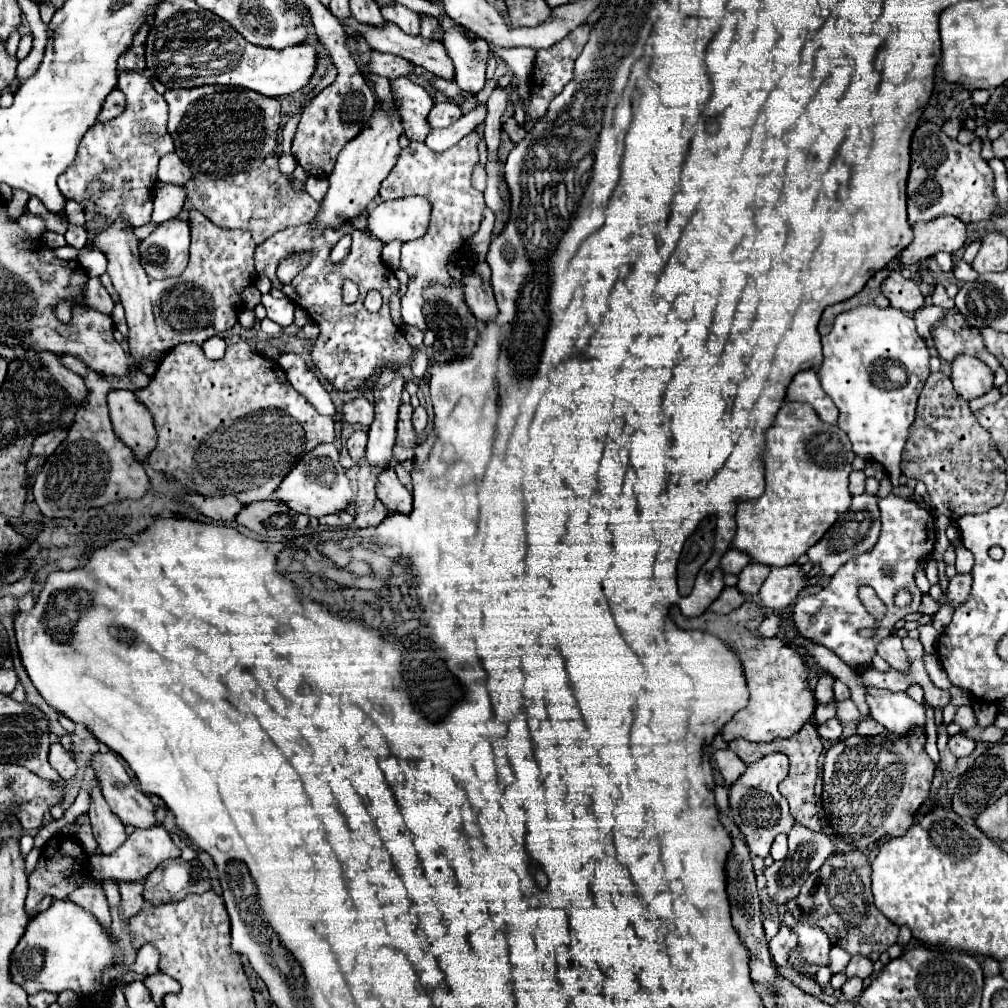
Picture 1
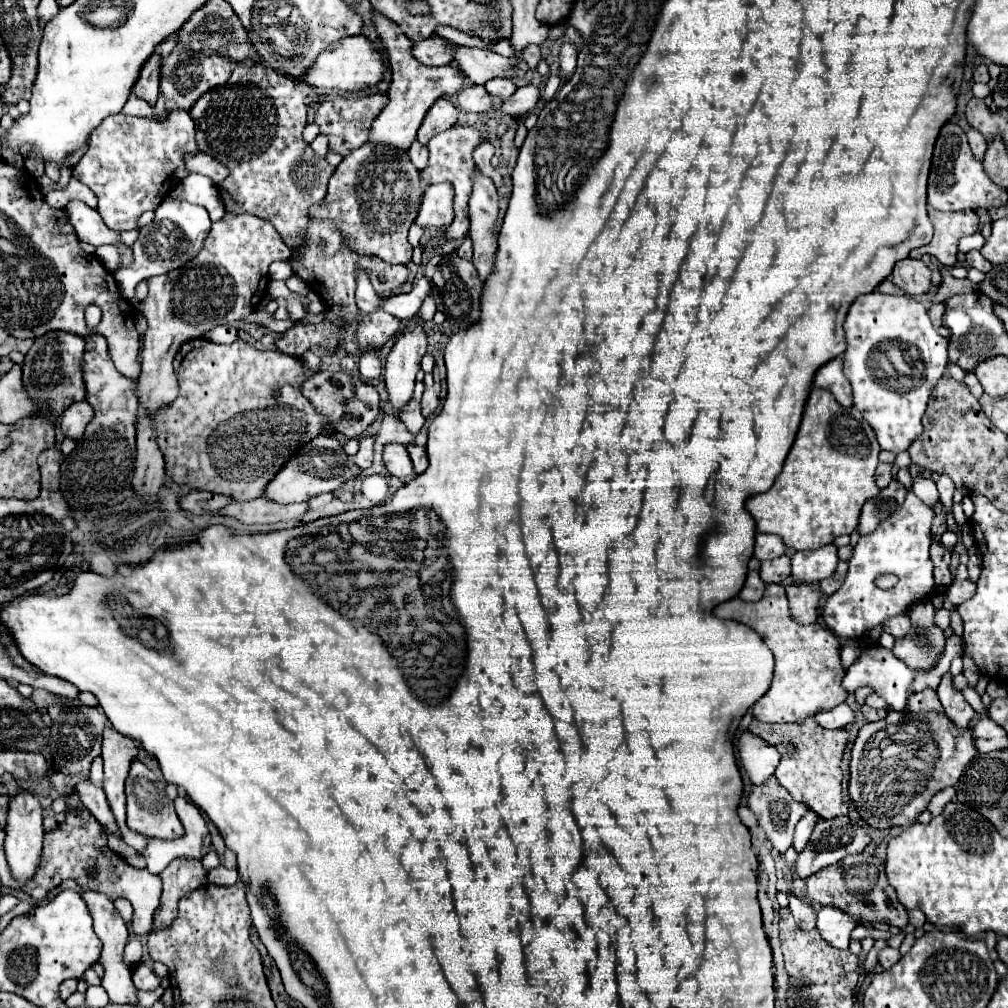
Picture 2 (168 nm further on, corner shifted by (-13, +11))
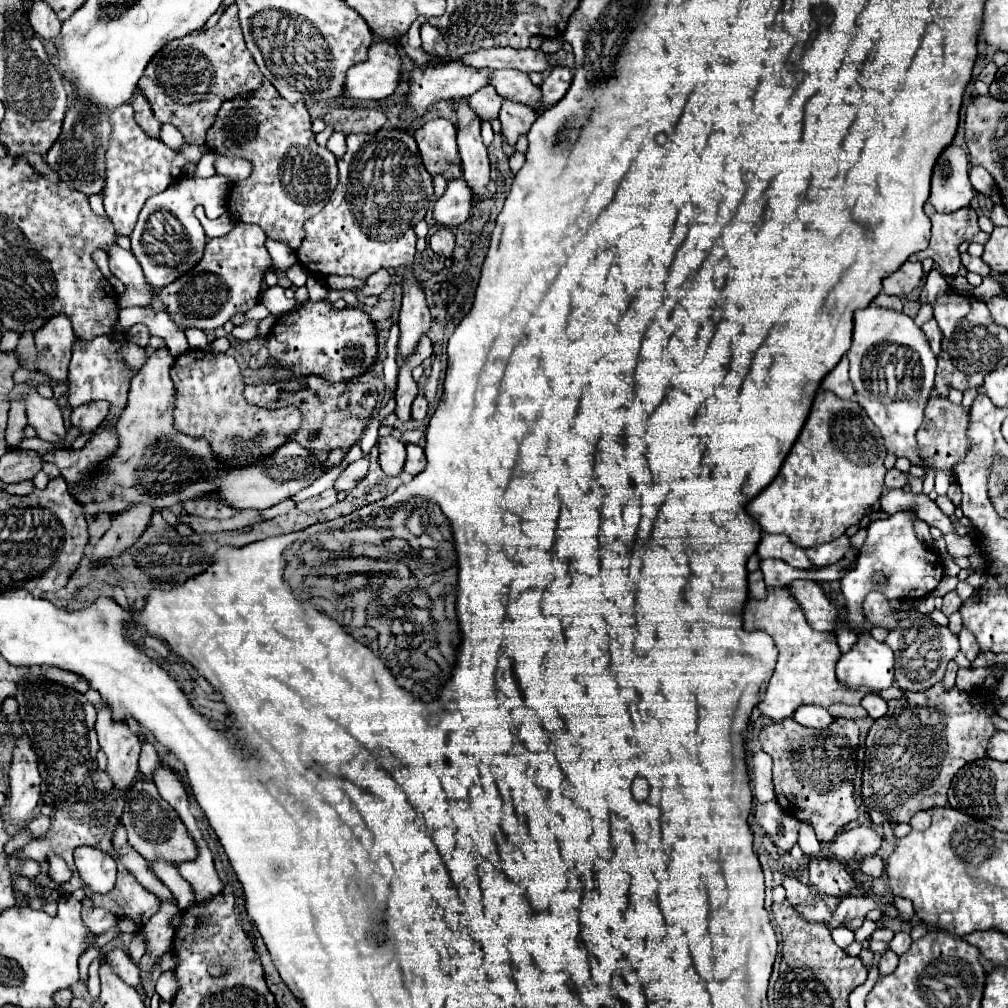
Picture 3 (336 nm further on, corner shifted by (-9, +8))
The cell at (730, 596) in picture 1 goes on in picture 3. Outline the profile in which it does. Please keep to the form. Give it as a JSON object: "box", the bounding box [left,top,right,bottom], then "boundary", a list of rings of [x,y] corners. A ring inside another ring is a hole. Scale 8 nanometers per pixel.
{"box":[749,570,767,600],"boundary":[[[761,570],[749,574],[749,596],[757,598],[757,600],[767,596],[767,586],[763,582],[763,572]]]}

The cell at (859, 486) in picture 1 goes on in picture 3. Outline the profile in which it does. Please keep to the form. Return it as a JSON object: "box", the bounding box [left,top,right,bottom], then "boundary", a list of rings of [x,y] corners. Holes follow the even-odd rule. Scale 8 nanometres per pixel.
{"box":[885,468,907,490],"boundary":[[[897,468],[889,470],[887,476],[885,476],[885,486],[891,490],[891,488],[905,488],[907,486],[907,474],[905,472],[899,472]]]}

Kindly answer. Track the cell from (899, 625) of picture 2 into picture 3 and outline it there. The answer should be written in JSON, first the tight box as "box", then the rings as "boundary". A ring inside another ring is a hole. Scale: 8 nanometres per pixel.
{"box":[863,592,897,628],"boundary":[[[869,592],[865,596],[865,602],[863,602],[863,612],[865,612],[865,618],[871,622],[871,624],[881,624],[881,626],[887,626],[887,628],[895,628],[897,626],[897,620],[895,616],[891,614],[891,606],[887,602],[887,598],[881,594],[881,592]]]}

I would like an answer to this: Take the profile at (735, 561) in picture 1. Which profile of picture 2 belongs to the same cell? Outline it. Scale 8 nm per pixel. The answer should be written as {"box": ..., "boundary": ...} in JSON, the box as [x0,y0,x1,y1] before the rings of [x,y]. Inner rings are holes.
{"box":[755,533,787,561],"boundary":[[[757,533],[755,537],[755,559],[765,561],[765,559],[773,559],[777,555],[783,555],[787,551],[787,547],[783,545],[783,541],[777,535],[765,535],[765,533]]]}

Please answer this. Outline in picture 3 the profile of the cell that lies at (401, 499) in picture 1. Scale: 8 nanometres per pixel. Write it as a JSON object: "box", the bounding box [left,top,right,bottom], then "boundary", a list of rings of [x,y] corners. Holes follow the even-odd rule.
{"box":[379,436,405,476],"boundary":[[[397,436],[379,438],[379,464],[389,476],[399,476],[403,472],[405,444]]]}

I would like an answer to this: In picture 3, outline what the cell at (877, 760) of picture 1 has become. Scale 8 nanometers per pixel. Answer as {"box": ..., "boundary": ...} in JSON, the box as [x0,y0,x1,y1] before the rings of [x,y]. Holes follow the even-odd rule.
{"box":[861,682,999,824],"boundary":[[[939,682],[939,684],[935,684],[933,688],[929,688],[927,692],[905,692],[903,698],[899,698],[899,700],[889,700],[889,702],[887,702],[887,704],[889,704],[887,716],[883,716],[883,718],[879,718],[879,720],[873,722],[873,726],[871,726],[869,734],[867,734],[867,742],[865,742],[865,744],[867,744],[867,752],[865,752],[865,772],[863,772],[863,790],[861,790],[861,794],[863,794],[863,802],[865,802],[865,806],[867,806],[867,810],[869,810],[869,816],[871,816],[873,824],[883,824],[883,822],[909,822],[911,816],[913,816],[915,812],[919,812],[919,810],[931,810],[931,808],[935,808],[935,806],[947,806],[947,790],[949,790],[949,784],[951,784],[955,772],[957,772],[963,764],[967,764],[967,762],[985,758],[989,738],[999,732],[999,730],[993,726],[993,714],[995,714],[995,710],[993,710],[989,704],[985,704],[987,700],[989,700],[989,698],[987,698],[985,694],[981,694],[981,692],[961,692],[961,690],[957,690],[957,688],[947,690],[947,688]],[[975,702],[981,702],[983,708],[975,708]]]}

